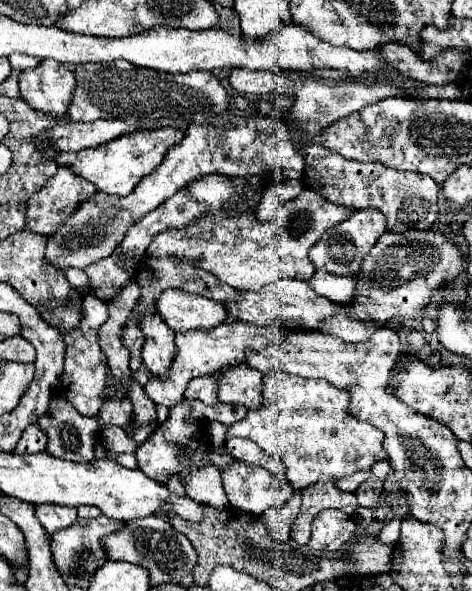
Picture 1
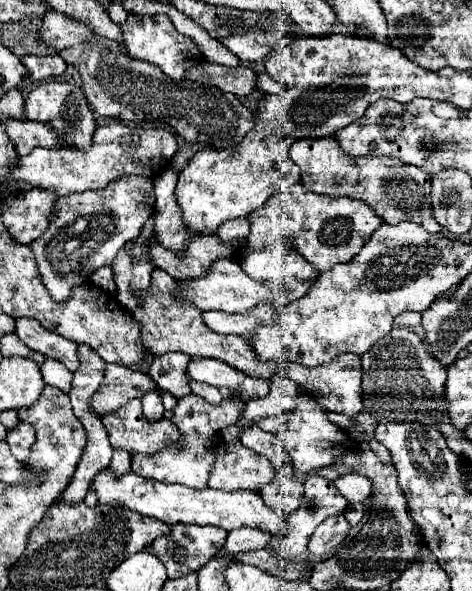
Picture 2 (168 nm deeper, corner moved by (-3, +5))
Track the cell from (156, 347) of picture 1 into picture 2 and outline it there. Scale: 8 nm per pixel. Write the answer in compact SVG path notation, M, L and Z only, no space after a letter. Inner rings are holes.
M170 353L168 357L156 357L150 365L150 377L158 383L162 391L172 393L176 399L186 397L190 391L188 387L188 375L186 365L190 361L190 355L186 353Z

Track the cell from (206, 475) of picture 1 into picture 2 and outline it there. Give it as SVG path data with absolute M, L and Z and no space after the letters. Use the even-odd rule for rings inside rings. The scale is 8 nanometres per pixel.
M198 395L180 399L174 409L172 423L184 433L182 449L176 451L174 447L164 447L160 453L156 453L152 457L136 455L136 457L132 457L132 471L140 473L140 477L156 479L160 483L180 483L180 485L194 487L194 489L206 487L208 475L212 471L214 447L216 447L210 441L210 437L216 435L218 431L234 425L240 419L242 411L244 411L244 401L240 401L240 399L224 399L222 405L210 405L208 401L204 401Z

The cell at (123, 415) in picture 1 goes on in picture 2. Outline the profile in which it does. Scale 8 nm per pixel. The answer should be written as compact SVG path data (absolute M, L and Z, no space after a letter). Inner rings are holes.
M132 399L122 409L108 413L102 423L114 449L128 449L130 455L158 453L164 441L172 441L172 437L176 437L176 427L170 423L170 419L156 423L146 421L142 415L142 403L138 399Z

